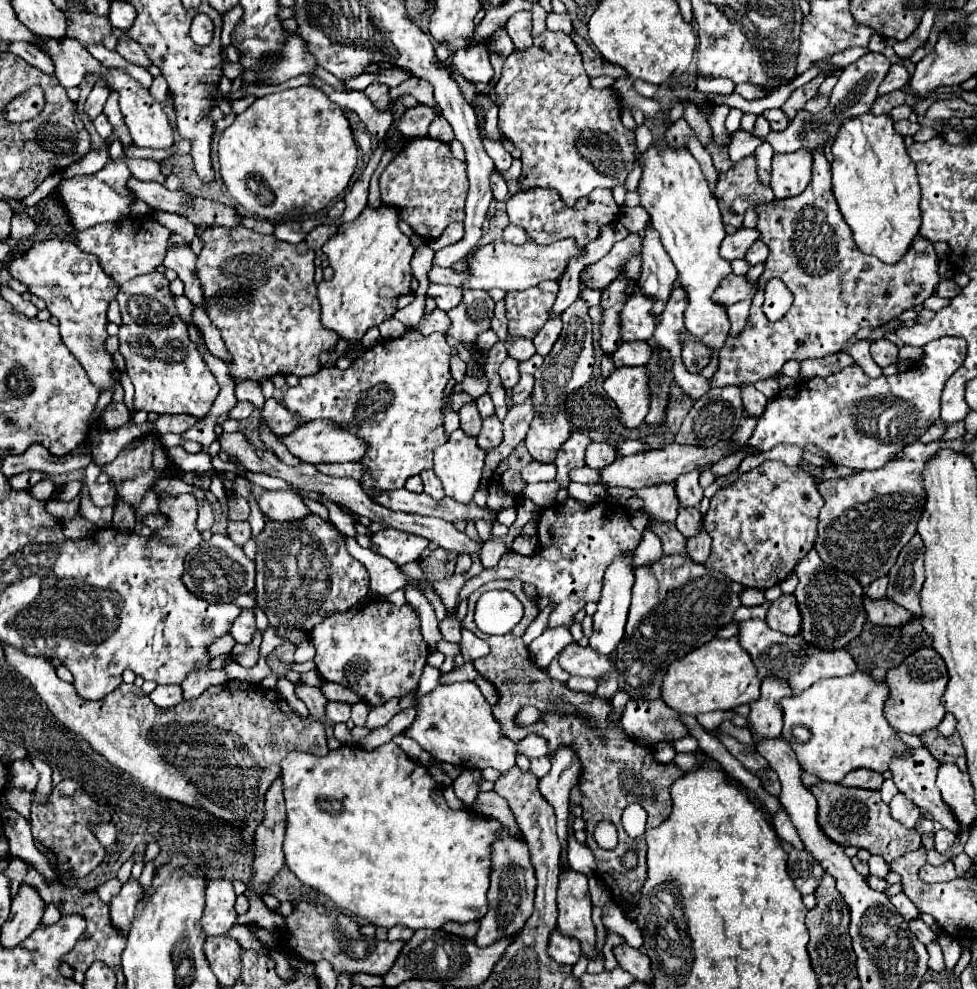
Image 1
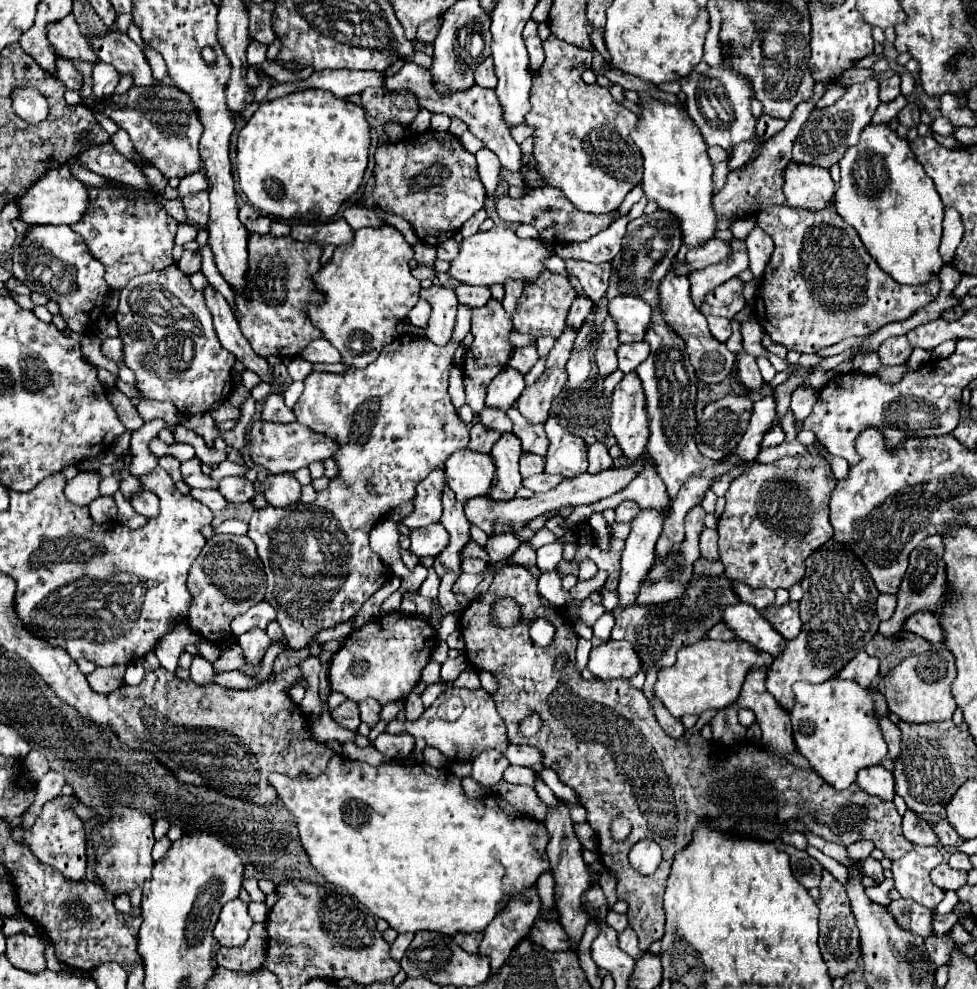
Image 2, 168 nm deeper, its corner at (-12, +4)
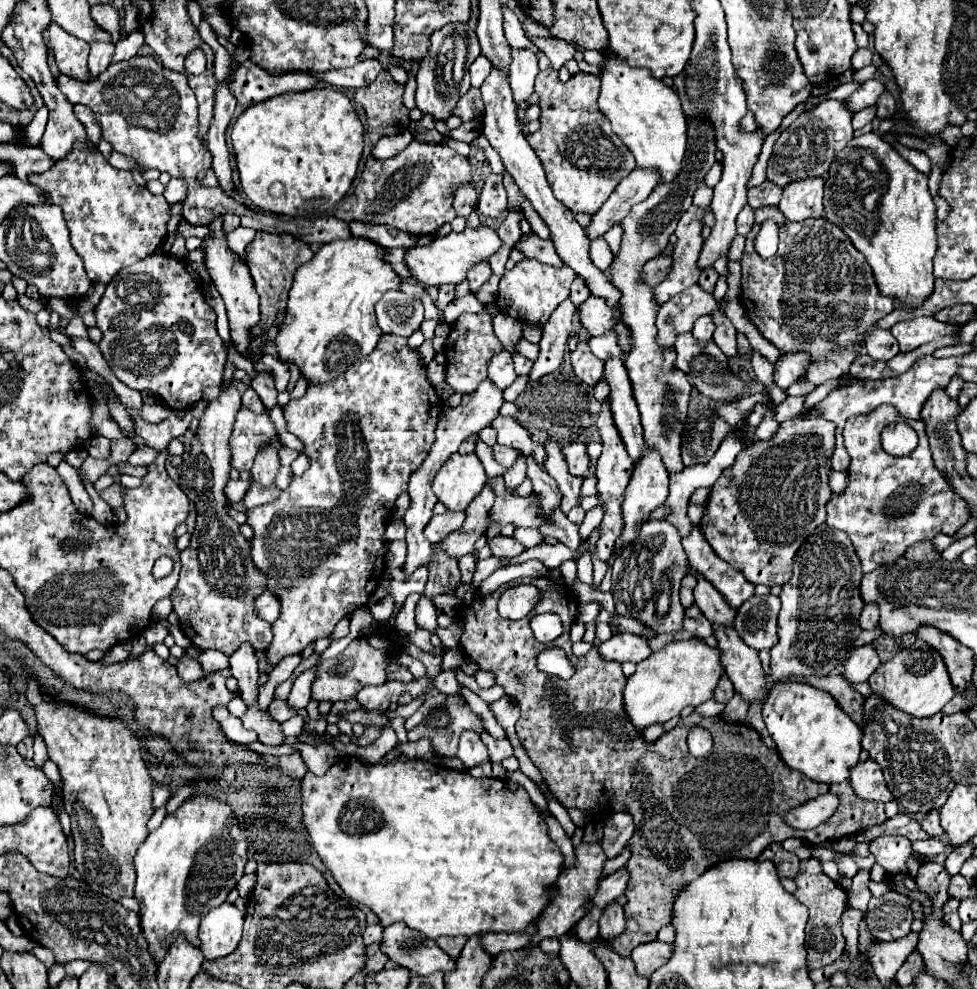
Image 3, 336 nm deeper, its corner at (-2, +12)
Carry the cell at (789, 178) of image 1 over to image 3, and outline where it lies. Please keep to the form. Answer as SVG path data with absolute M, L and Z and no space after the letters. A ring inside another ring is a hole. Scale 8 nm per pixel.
M804 178L792 184L786 184L782 190L782 200L778 208L788 216L788 220L806 220L822 216L822 188L824 180Z

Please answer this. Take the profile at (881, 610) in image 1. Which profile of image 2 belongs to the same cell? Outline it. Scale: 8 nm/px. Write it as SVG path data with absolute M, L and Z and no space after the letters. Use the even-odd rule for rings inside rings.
M916 612L914 616L910 616L904 622L904 630L914 632L914 634L926 638L936 648L946 648L944 646L944 632L942 632L940 620L932 612Z

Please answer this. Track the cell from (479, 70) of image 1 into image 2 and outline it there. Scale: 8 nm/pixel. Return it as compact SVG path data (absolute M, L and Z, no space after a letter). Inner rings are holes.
M486 58L484 62L480 62L478 68L476 68L476 72L474 72L474 76L476 76L476 84L478 84L478 86L482 86L482 88L494 88L496 80L494 80L492 60Z

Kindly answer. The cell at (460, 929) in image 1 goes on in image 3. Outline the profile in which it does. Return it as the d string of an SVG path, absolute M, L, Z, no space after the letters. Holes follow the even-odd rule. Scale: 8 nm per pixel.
M440 936L436 942L438 942L440 948L442 948L444 952L448 952L452 958L458 958L458 954L460 954L462 946L466 944L466 940L468 940L468 938L464 938L464 936L454 936L454 938L450 938L450 936Z

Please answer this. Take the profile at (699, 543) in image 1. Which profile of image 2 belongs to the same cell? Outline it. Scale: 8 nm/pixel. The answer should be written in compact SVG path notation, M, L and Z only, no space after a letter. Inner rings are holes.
M698 560L694 564L694 576L720 576L724 572L720 562L706 562L706 560Z

